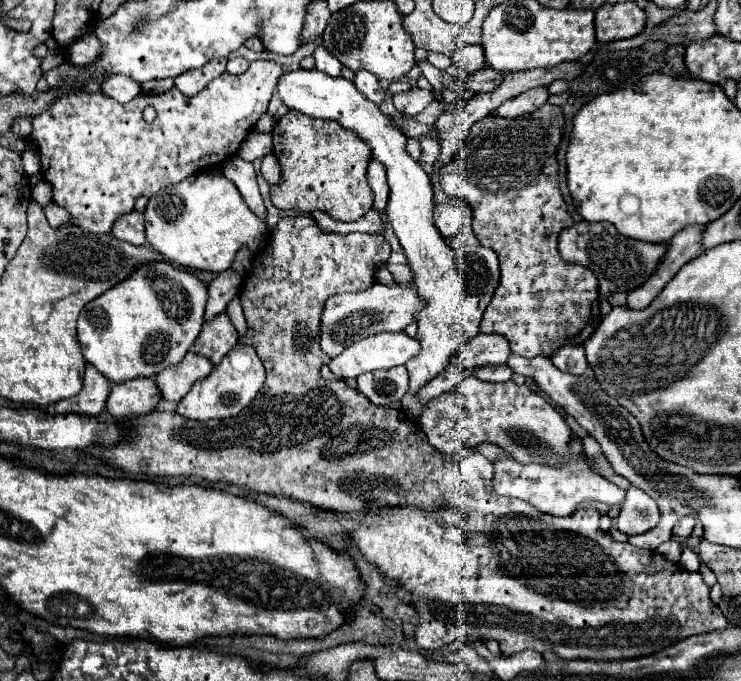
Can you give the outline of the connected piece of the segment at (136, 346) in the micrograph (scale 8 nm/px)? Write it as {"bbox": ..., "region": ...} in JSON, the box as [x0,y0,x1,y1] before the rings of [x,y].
{"bbox":[78,264,208,382],"region":[[[148,264],[136,270],[130,280],[116,284],[96,300],[92,300],[78,318],[78,340],[82,346],[84,360],[90,362],[100,374],[104,374],[110,382],[126,382],[132,378],[152,378],[160,370],[178,364],[186,352],[190,352],[200,328],[204,324],[204,306],[208,300],[208,288],[200,284],[200,280],[184,270],[162,264]]]}

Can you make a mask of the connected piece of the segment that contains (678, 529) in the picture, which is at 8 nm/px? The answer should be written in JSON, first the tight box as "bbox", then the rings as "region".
{"bbox":[674,516,696,538],"region":[[[684,516],[684,518],[680,518],[680,520],[674,524],[674,536],[678,536],[678,538],[690,538],[694,526],[696,526],[696,518]]]}

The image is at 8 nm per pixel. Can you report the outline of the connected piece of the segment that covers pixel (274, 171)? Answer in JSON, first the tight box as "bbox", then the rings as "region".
{"bbox":[261,154,282,187],"region":[[[268,154],[268,156],[262,158],[261,174],[270,187],[280,183],[282,176],[281,168],[274,154]]]}

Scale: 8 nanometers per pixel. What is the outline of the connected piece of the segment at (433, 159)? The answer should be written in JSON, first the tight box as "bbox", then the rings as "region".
{"bbox":[420,138,440,164],"region":[[[420,138],[420,146],[422,146],[422,162],[436,164],[440,158],[440,144],[430,138]]]}

